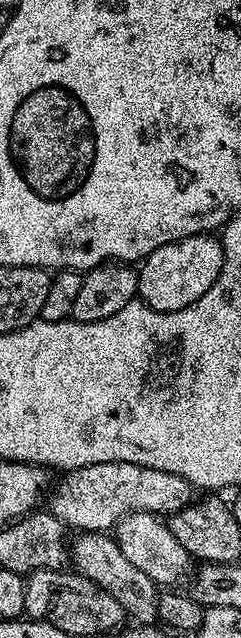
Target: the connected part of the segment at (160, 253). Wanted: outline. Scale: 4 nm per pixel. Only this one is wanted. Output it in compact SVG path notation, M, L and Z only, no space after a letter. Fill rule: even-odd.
M212 233L187 236L163 248L155 248L140 263L137 270L137 298L146 302L158 314L175 312L187 308L215 284L219 272L223 272L225 249L221 246L220 237Z

